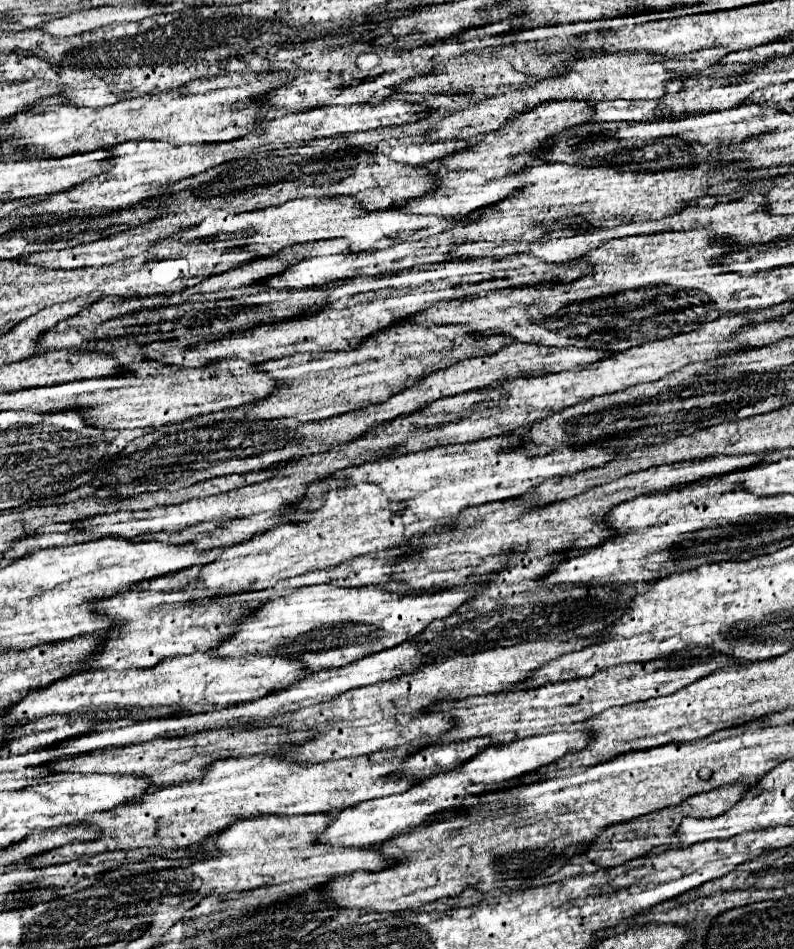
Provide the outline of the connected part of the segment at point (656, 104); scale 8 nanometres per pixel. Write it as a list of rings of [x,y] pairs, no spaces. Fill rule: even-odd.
[[[600,101],[591,103],[597,105],[595,113],[592,117],[595,122],[646,122],[657,121],[659,115],[657,111],[663,107],[661,101]]]

